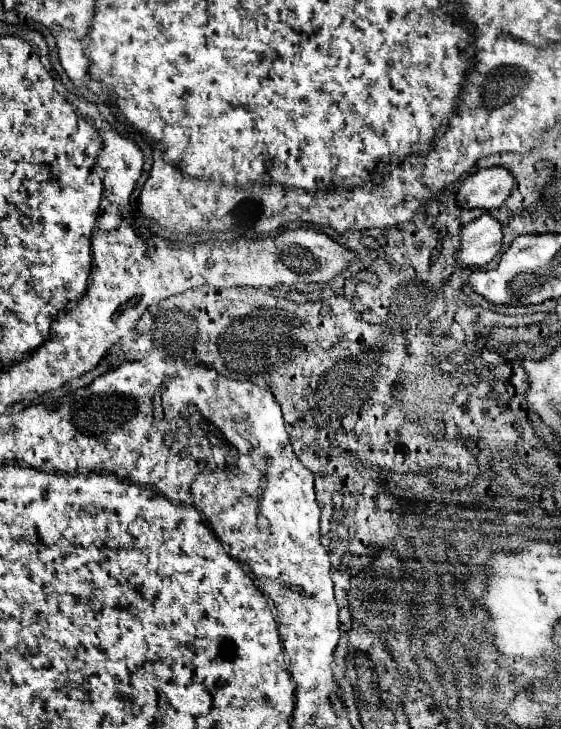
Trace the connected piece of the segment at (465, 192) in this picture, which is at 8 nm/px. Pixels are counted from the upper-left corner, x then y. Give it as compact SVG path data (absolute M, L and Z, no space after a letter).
M504 166L480 168L470 174L458 190L458 204L462 208L500 208L514 188L514 176Z

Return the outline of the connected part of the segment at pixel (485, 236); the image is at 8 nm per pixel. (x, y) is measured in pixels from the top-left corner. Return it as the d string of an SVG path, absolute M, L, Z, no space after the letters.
M488 212L462 228L462 246L456 254L460 266L486 266L502 246L502 226Z

